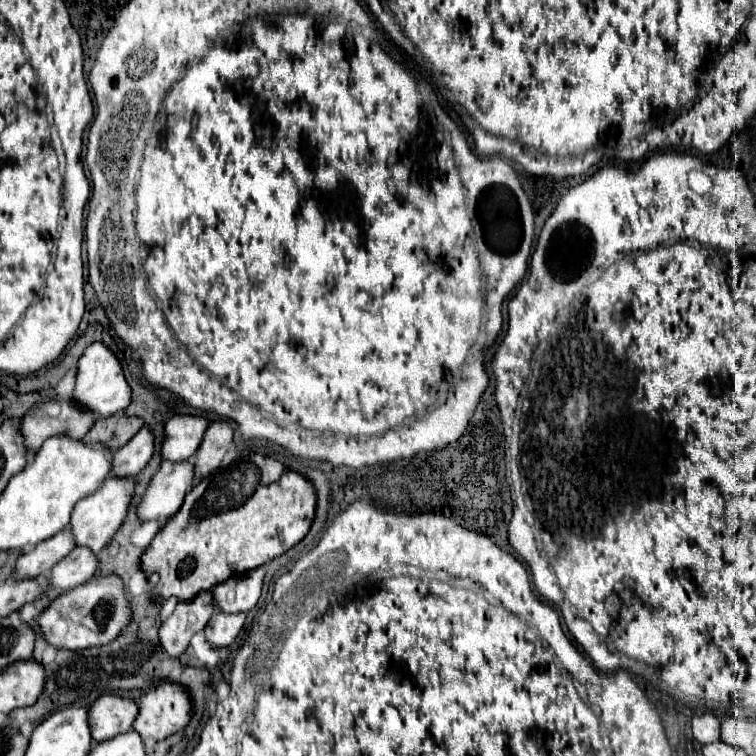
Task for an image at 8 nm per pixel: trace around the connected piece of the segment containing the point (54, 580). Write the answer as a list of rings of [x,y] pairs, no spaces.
[[[77,546],[65,560],[61,560],[57,566],[53,566],[49,574],[49,584],[55,590],[71,590],[95,576],[99,568],[99,556],[87,548],[87,546]]]

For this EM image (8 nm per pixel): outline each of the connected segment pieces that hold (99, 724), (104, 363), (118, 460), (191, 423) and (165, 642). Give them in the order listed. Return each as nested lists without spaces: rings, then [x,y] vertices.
[[[105,694],[97,698],[97,702],[91,704],[89,712],[89,724],[93,726],[95,742],[103,742],[131,730],[139,714],[137,710],[139,706],[131,698],[121,698],[115,694]]]
[[[93,342],[81,356],[79,360],[79,372],[77,372],[77,386],[73,392],[73,400],[97,412],[101,418],[111,416],[119,410],[125,410],[131,402],[131,386],[125,382],[125,374],[121,368],[121,362],[117,356],[103,344],[103,342]]]
[[[143,426],[125,446],[115,452],[113,474],[115,476],[137,476],[155,452],[155,436],[149,426]]]
[[[191,414],[173,416],[171,420],[167,420],[161,450],[163,460],[181,462],[193,458],[201,446],[201,438],[205,436],[209,424],[211,422],[205,416],[191,416]]]
[[[203,590],[193,600],[177,604],[175,612],[161,624],[159,630],[161,646],[167,654],[179,656],[183,650],[187,650],[191,636],[203,630],[211,620],[215,612],[213,600],[213,592]]]

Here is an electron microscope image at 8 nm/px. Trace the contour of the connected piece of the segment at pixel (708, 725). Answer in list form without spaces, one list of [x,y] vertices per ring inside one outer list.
[[[711,712],[695,716],[691,720],[691,726],[693,726],[693,736],[699,744],[713,744],[721,740],[721,722]]]

